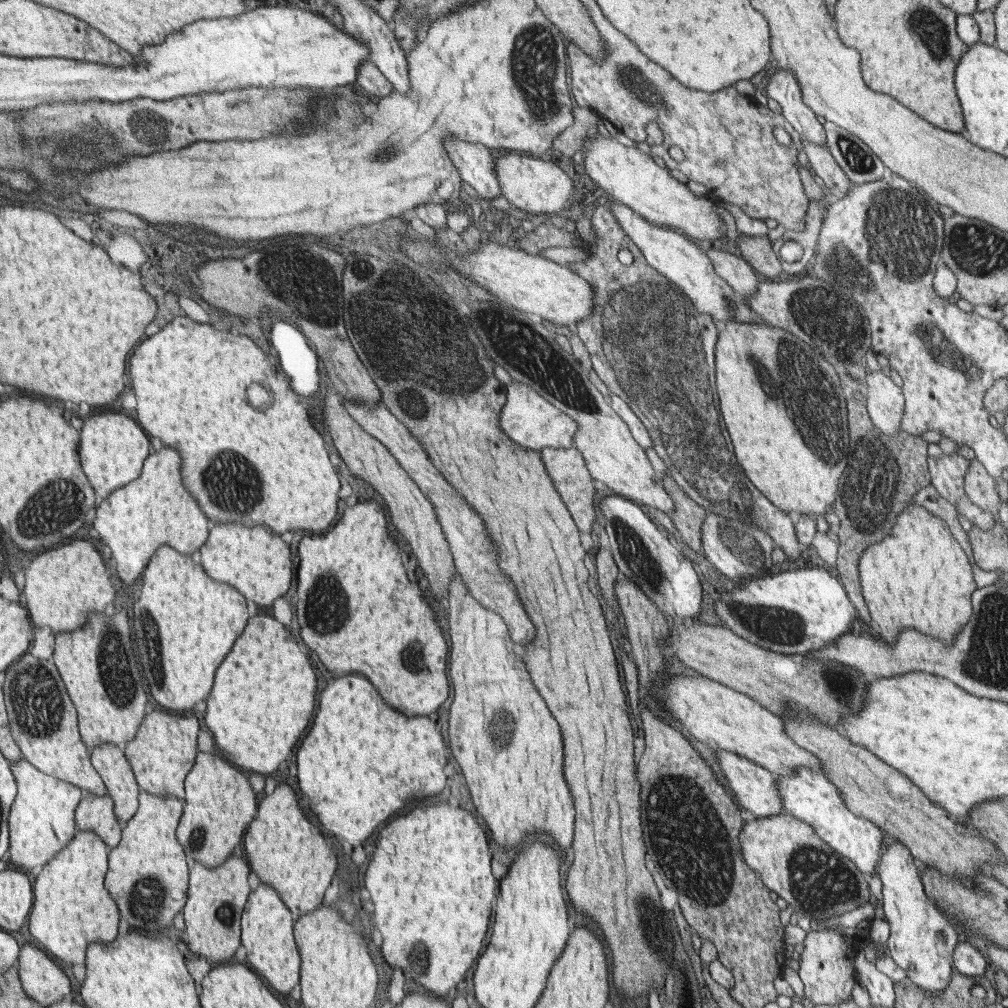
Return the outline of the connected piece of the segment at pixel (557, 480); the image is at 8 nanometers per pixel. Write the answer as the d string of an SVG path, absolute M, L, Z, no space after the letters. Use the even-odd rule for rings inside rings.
M575 446L568 448L546 447L540 453L547 472L554 482L554 487L564 498L565 504L569 506L570 514L573 515L578 527L584 526L584 524L590 526L596 518L596 506L594 506L596 488L594 488L594 480L590 476L585 458L582 457L580 450Z

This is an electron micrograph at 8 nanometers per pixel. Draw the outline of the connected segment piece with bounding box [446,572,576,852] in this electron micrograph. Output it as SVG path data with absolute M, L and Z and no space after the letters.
M458 572L450 581L446 608L452 642L449 675L454 684L454 701L448 718L450 749L465 776L474 806L495 841L503 847L503 852L513 847L524 847L522 842L530 834L550 834L550 830L558 848L568 852L568 848L573 846L576 810L565 777L565 743L562 742L561 725L533 683L502 615L474 598Z

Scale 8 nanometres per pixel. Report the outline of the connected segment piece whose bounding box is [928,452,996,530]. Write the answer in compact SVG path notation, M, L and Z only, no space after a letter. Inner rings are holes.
M957 453L942 455L941 458L928 459L931 484L953 504L958 513L966 516L972 524L981 530L989 530L994 525L994 516L988 510L976 506L964 492L964 474L968 471L969 462Z

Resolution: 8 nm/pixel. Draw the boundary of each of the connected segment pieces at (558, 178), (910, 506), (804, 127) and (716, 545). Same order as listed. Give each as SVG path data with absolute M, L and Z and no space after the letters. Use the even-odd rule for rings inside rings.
M512 152L494 158L494 163L496 163L496 177L500 183L502 195L528 217L534 219L534 214L545 214L547 217L552 213L560 214L570 210L576 198L574 180L552 161L524 157L517 152Z
M912 499L896 518L896 524L881 542L871 545L859 558L860 588L871 616L876 634L890 646L902 630L916 630L928 634L950 646L962 626L973 613L972 593L977 589L968 556L953 538L948 523L931 514Z
M780 68L770 78L766 95L780 104L782 116L792 125L801 138L816 142L827 148L823 124L816 119L815 112L804 104L802 92L794 72Z
M709 513L701 525L701 544L703 554L712 566L716 566L726 578L736 582L752 574L762 574L762 566L770 566L770 562L766 560L771 560L775 546L773 539L758 526Z

